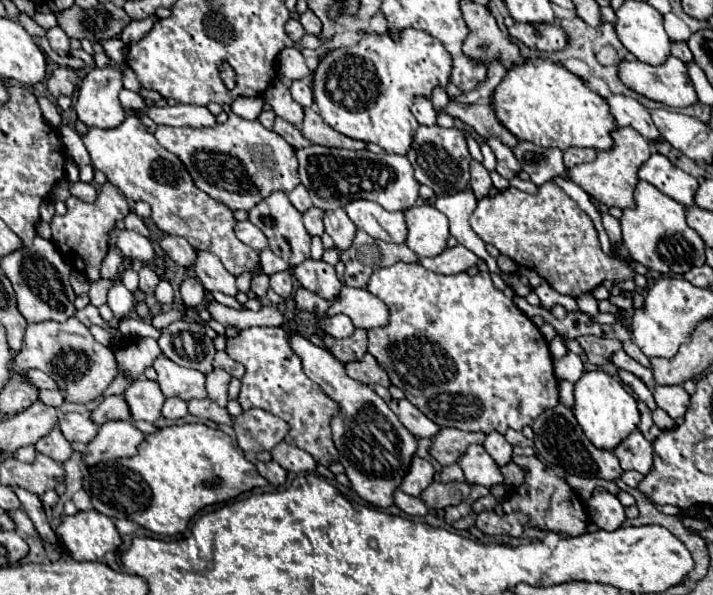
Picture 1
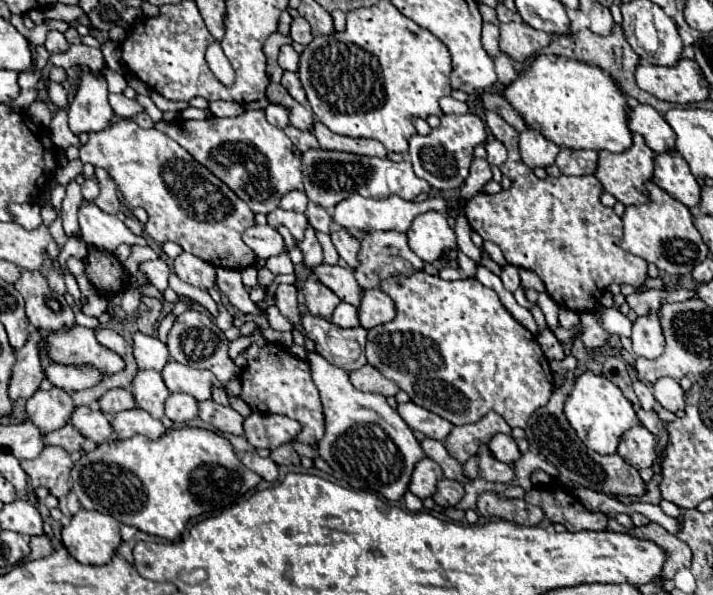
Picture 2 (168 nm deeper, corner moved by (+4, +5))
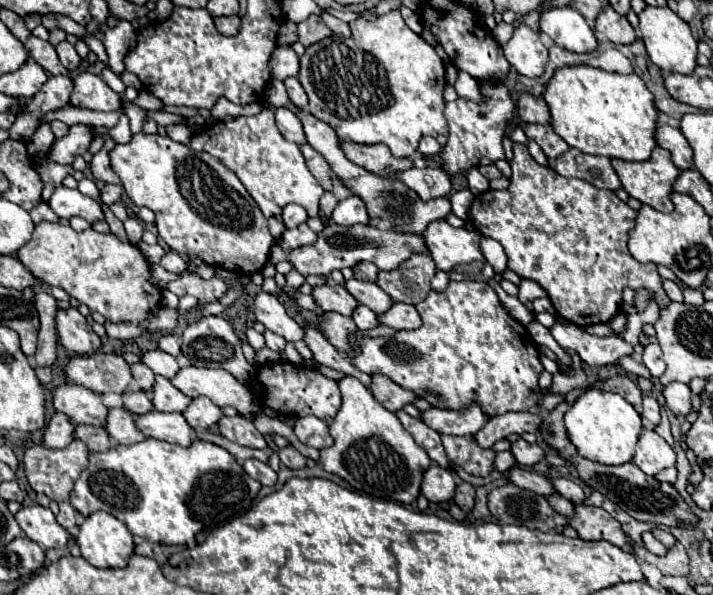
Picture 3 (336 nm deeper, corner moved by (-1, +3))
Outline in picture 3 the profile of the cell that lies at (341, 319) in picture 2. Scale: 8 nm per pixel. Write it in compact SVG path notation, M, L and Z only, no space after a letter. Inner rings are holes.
M358 306L358 308L354 310L352 318L354 318L354 322L356 322L356 326L358 326L360 330L370 330L370 328L376 328L376 326L380 324L378 314L376 314L374 310L370 310L368 306Z

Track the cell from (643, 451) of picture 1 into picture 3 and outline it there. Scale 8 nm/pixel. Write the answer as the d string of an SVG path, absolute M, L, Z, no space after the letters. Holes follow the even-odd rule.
M644 430L636 444L634 464L644 474L658 474L660 470L676 464L676 454L662 436L658 436L654 430Z

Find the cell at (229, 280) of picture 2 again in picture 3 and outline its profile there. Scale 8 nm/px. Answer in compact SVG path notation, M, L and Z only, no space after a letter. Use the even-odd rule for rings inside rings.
M264 292L264 294L256 296L254 306L256 306L258 322L262 322L276 336L282 336L286 342L292 342L302 358L306 358L306 360L312 358L312 352L304 342L304 328L286 314L284 306L280 304L280 300L274 294Z

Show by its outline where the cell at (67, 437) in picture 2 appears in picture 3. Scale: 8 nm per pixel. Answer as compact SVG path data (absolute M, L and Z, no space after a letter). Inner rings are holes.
M82 424L76 428L76 438L86 442L90 450L98 450L104 452L108 448L112 448L112 438L108 436L106 428L102 426L90 426L90 424Z

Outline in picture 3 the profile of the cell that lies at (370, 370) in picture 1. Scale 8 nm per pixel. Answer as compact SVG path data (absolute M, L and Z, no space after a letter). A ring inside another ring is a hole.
M374 374L372 376L370 390L372 390L374 398L390 412L400 410L400 408L404 408L406 404L412 404L418 398L414 392L398 386L388 376L382 376L382 374Z

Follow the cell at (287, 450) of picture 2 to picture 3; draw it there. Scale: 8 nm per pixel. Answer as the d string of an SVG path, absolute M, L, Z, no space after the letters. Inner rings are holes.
M286 446L282 450L278 450L280 462L288 468L304 468L306 466L306 458L294 448L294 446Z

